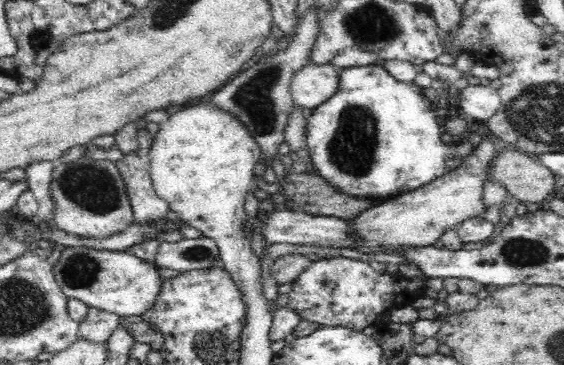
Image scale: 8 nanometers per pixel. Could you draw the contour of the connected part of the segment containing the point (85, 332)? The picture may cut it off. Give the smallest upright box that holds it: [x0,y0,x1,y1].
[78,308,119,342]

